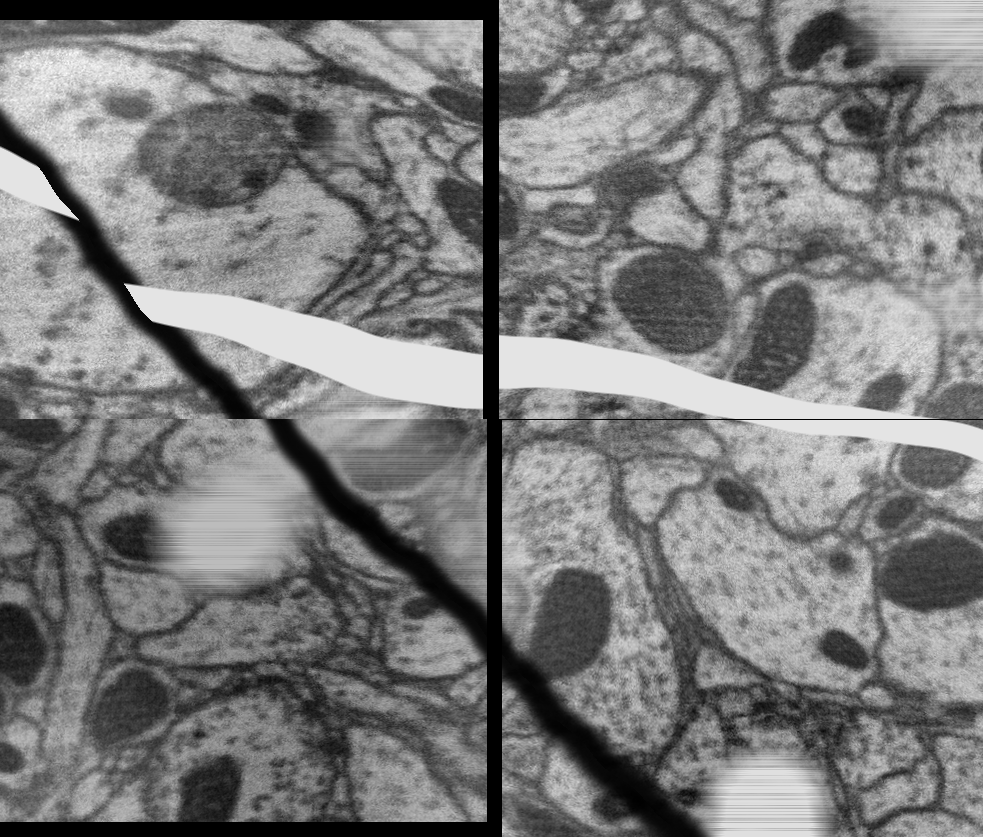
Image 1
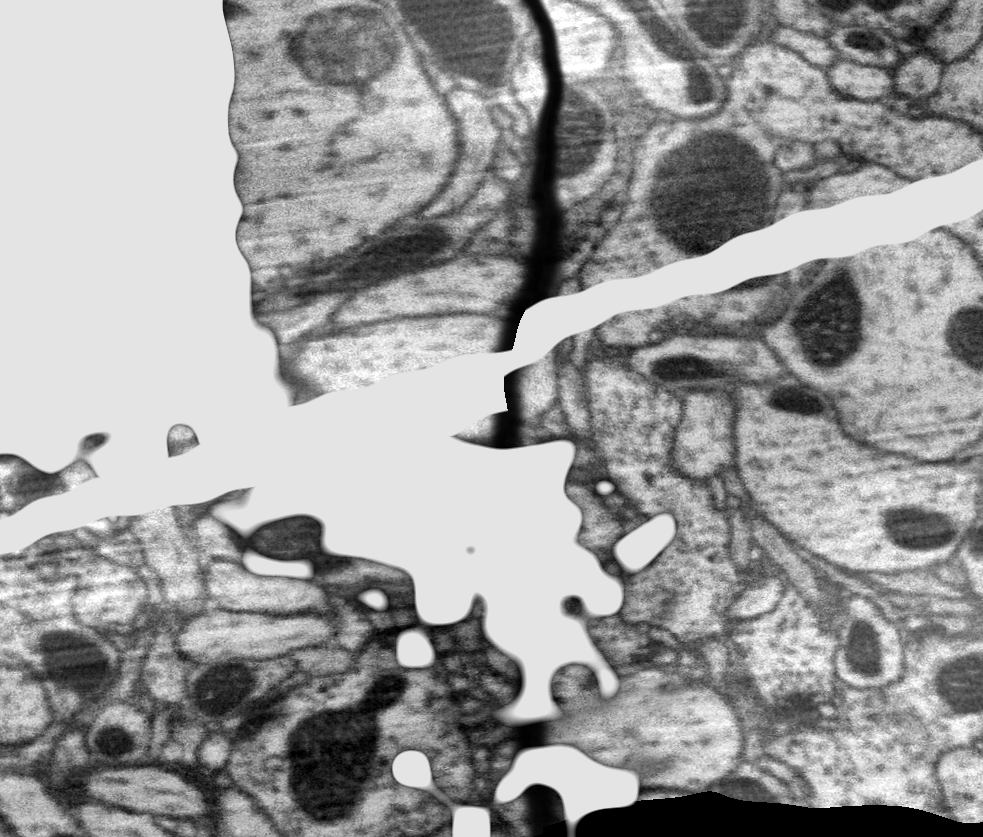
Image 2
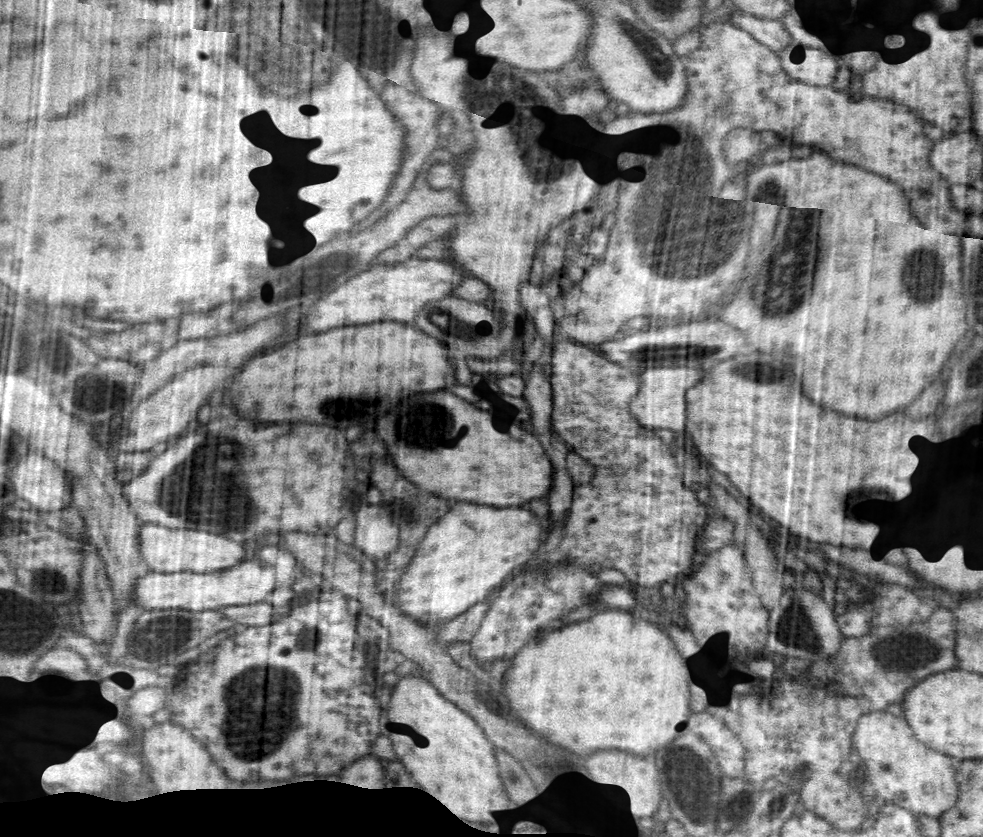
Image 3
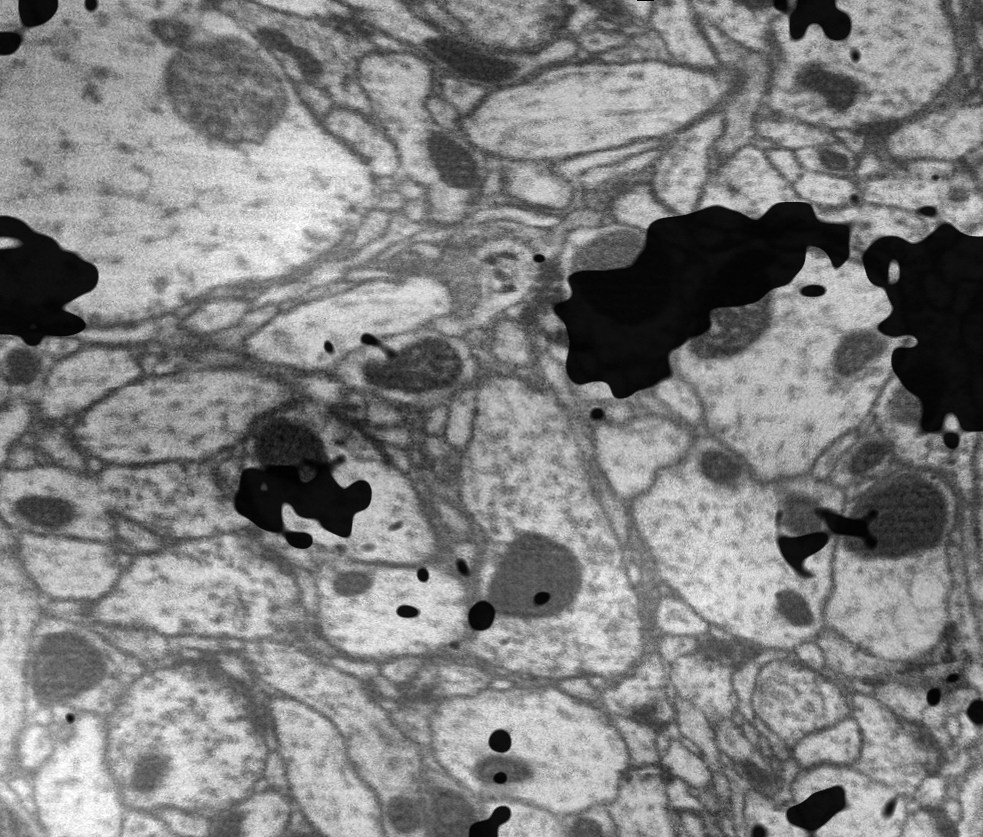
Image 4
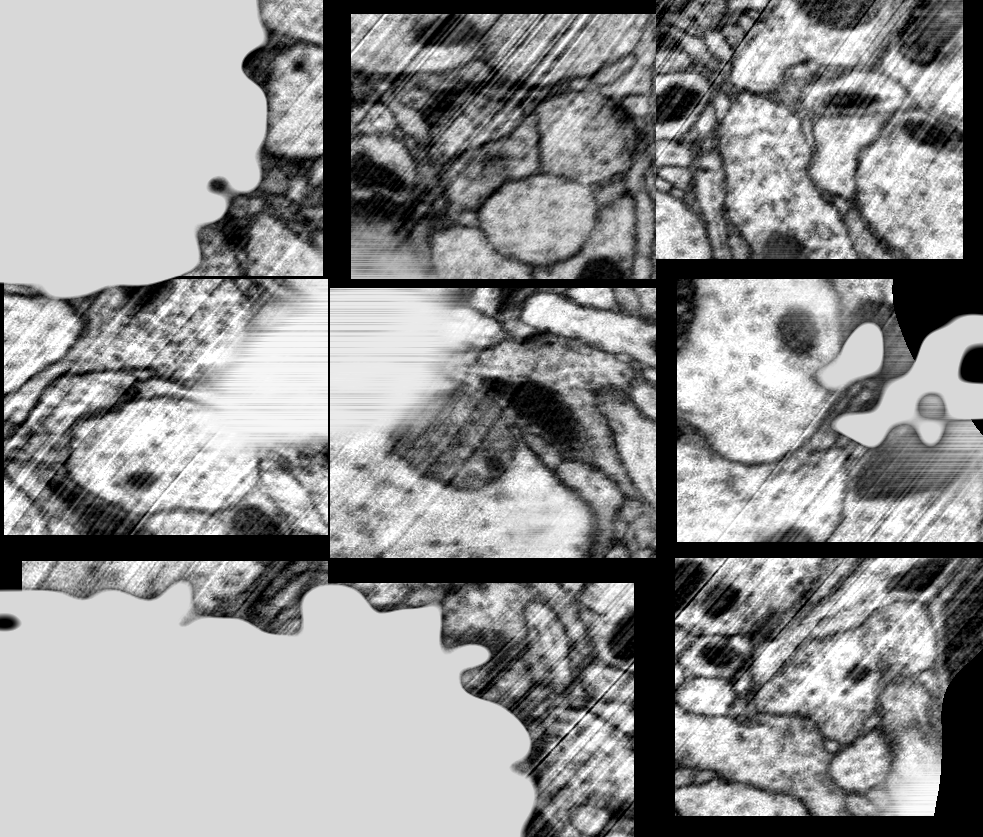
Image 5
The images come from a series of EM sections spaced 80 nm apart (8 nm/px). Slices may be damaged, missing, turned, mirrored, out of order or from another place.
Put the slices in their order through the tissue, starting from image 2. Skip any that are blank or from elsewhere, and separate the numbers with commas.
2, 3, 5, 1, 4

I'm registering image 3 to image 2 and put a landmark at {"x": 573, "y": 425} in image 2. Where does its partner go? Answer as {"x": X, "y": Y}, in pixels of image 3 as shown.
{"x": 535, "y": 393}

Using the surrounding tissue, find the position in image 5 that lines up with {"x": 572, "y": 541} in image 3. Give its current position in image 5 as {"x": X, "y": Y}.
{"x": 107, "y": 340}

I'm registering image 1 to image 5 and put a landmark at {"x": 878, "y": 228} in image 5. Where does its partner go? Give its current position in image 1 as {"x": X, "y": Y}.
{"x": 670, "y": 574}

